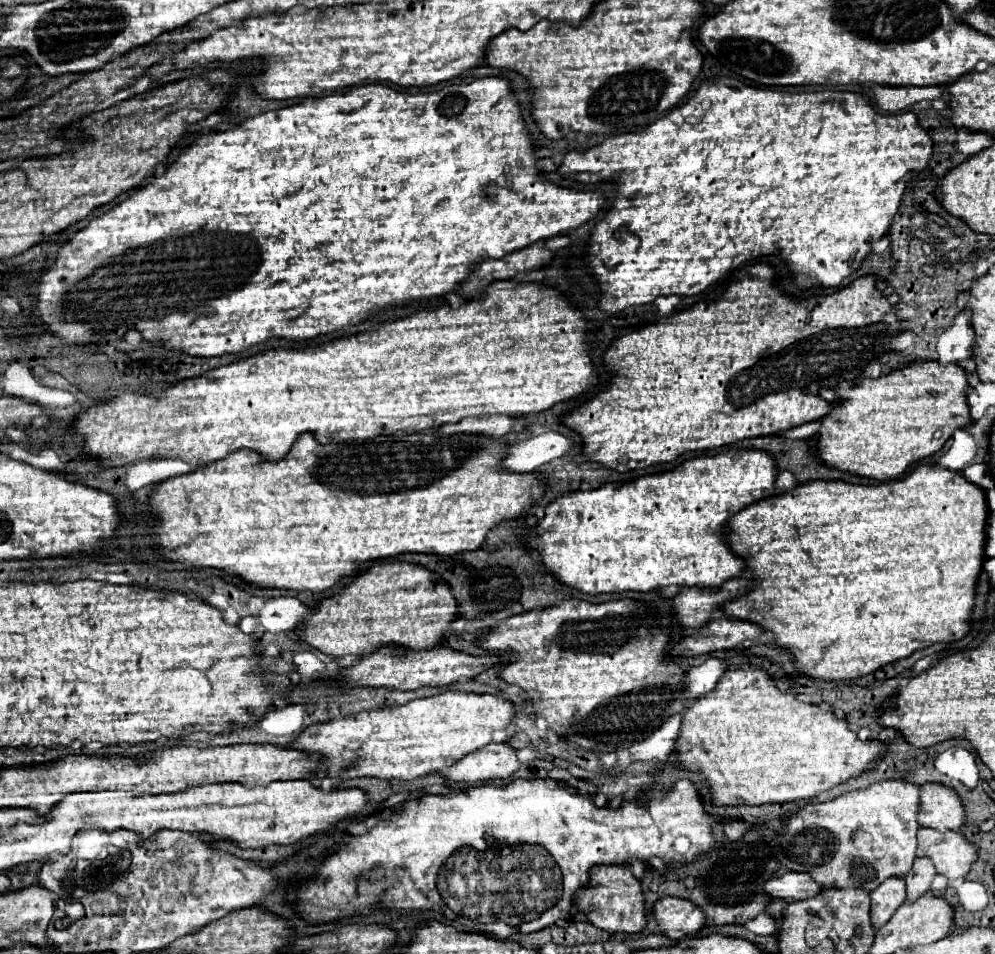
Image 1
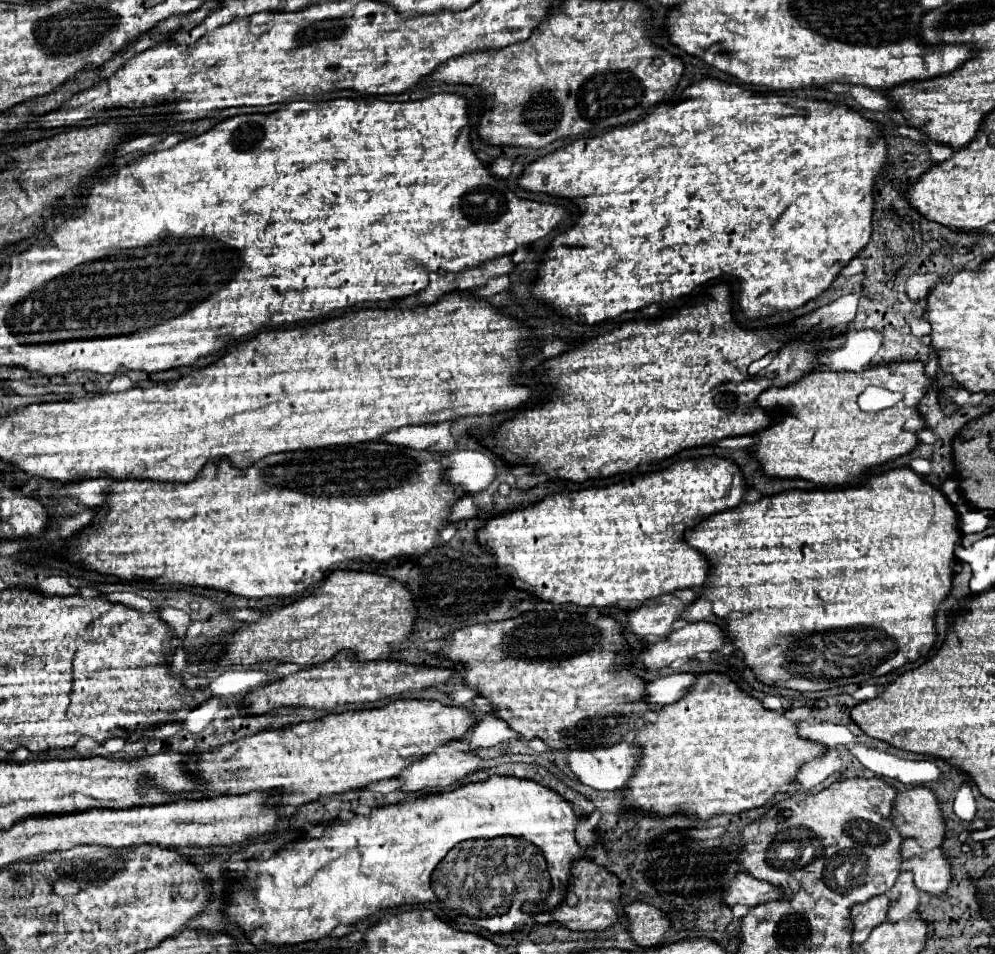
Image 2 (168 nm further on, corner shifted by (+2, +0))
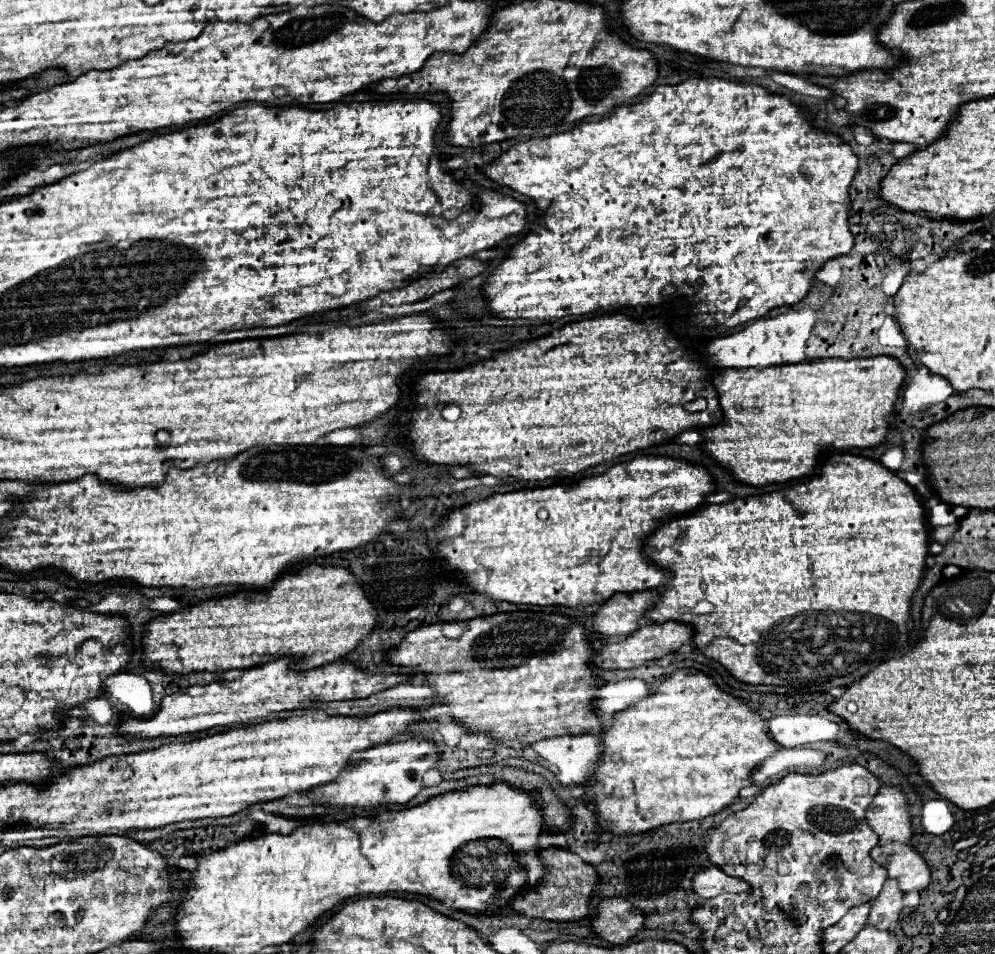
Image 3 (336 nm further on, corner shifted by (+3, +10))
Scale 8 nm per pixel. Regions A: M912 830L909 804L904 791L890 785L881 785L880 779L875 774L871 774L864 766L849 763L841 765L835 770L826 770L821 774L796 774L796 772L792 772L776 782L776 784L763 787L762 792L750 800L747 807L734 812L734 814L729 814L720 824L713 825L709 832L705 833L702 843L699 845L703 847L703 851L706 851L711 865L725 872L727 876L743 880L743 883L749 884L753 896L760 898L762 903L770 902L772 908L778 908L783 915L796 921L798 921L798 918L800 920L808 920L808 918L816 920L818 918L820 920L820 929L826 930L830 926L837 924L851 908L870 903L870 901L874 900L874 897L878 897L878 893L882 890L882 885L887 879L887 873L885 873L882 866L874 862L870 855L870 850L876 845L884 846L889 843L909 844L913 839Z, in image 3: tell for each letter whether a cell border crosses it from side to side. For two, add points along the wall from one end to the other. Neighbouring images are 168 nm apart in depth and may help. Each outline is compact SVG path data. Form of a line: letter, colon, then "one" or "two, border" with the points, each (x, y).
A: two, border (881, 785), (869, 801), (864, 816), (865, 822), (876, 836), (878, 844)

